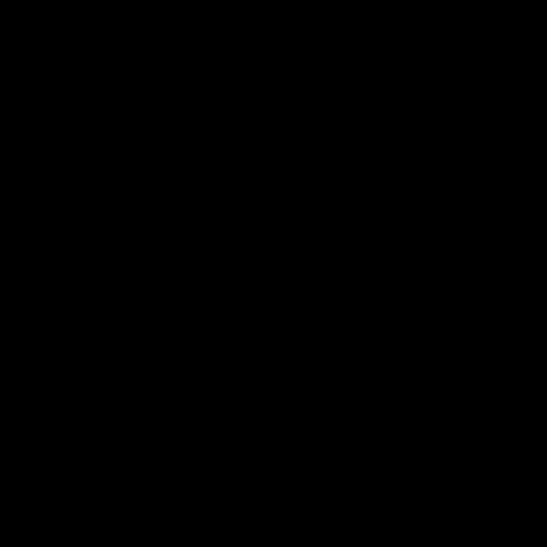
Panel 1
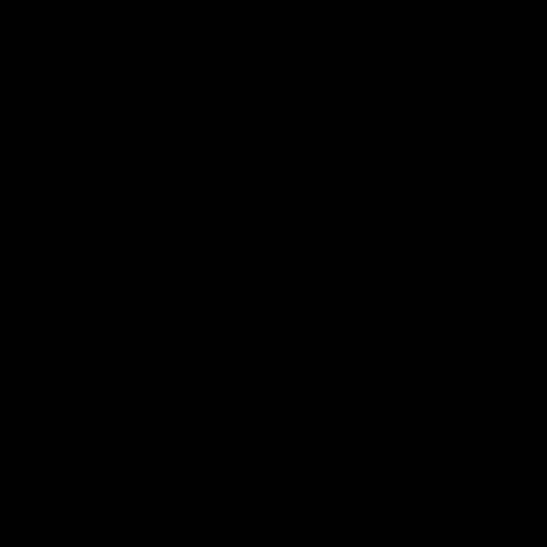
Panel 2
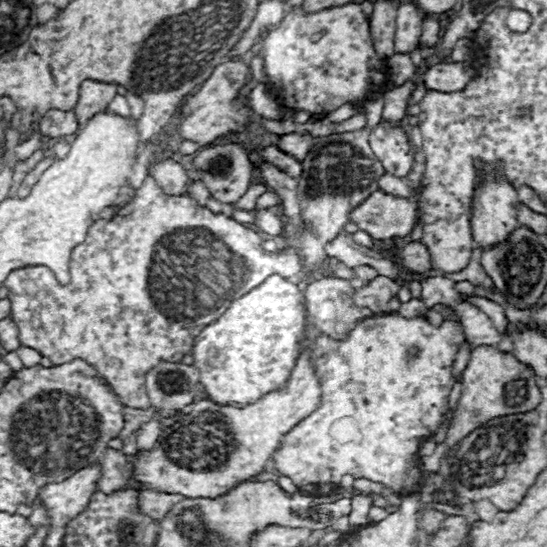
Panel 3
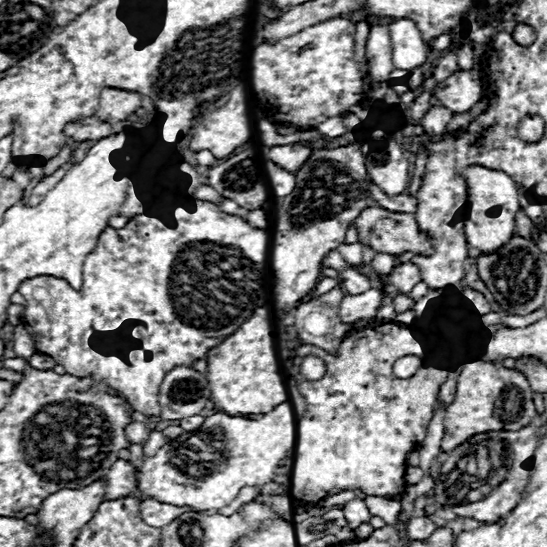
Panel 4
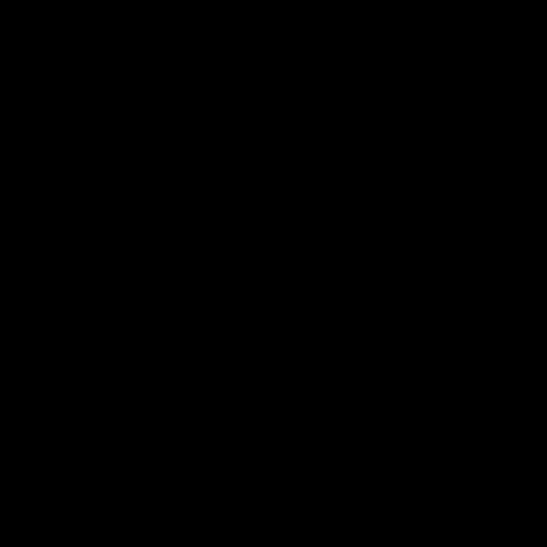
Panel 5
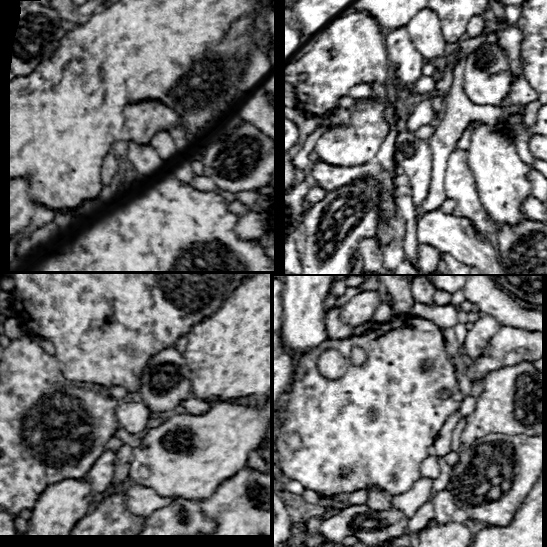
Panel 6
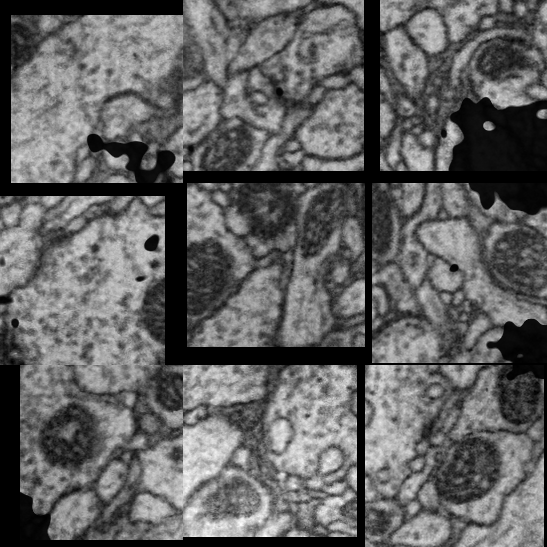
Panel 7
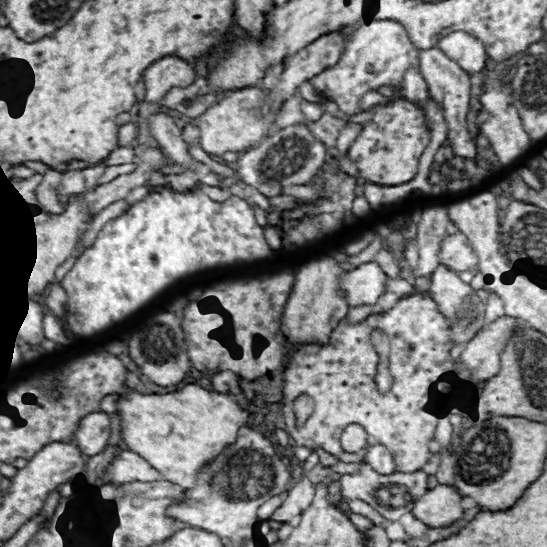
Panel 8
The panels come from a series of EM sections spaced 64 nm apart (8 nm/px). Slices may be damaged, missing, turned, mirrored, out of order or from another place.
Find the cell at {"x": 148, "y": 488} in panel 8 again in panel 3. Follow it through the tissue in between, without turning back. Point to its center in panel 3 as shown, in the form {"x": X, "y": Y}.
{"x": 220, "y": 527}

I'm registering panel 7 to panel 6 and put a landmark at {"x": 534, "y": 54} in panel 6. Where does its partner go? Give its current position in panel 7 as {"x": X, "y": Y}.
{"x": 537, "y": 54}

